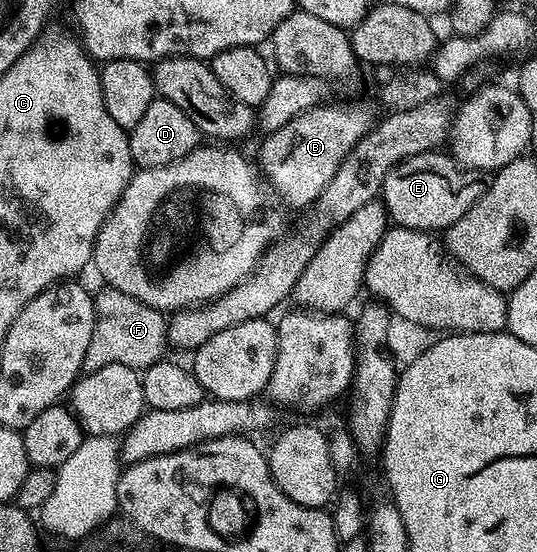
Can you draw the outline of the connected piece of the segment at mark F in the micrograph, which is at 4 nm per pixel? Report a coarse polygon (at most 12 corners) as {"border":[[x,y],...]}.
{"border":[[108,287],[81,364],[144,371],[166,356],[167,317]]}

